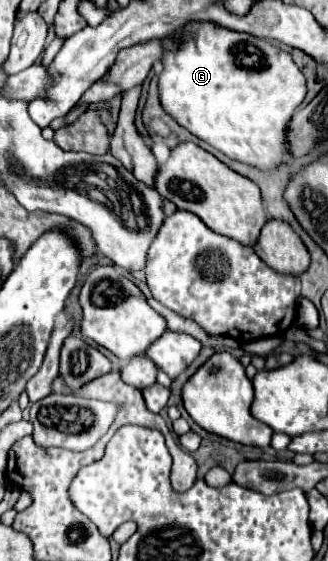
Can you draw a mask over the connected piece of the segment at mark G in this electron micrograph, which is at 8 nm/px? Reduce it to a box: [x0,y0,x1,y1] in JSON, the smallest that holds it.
[159,22,307,172]

